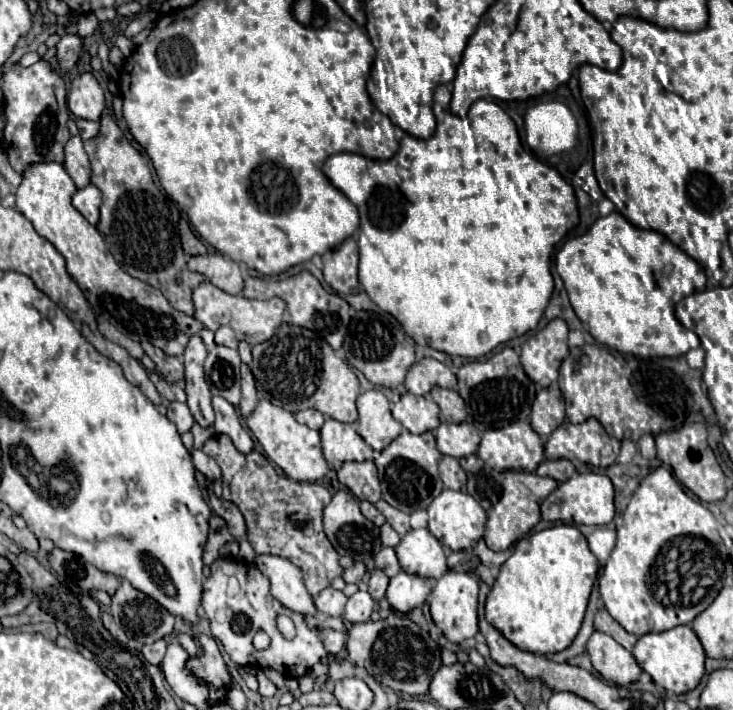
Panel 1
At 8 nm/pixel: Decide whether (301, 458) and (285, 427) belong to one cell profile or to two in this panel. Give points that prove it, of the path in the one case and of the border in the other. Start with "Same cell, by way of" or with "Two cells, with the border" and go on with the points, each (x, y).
Same cell, by way of (303, 452), (290, 436)

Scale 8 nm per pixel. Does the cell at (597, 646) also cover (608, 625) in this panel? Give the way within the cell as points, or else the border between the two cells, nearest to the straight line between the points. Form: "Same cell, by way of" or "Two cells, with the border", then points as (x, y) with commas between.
Two cells, with the border (595, 630), (610, 634), (611, 638), (614, 638), (621, 646), (632, 651)

